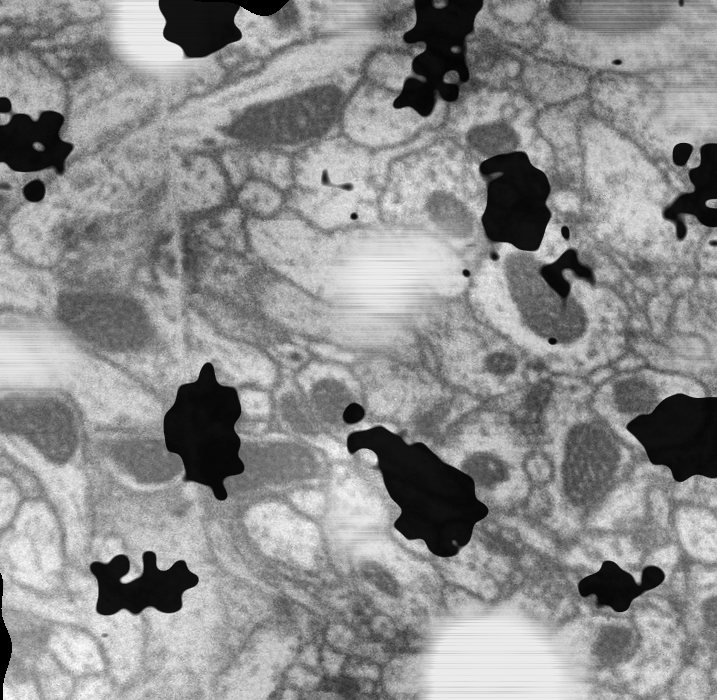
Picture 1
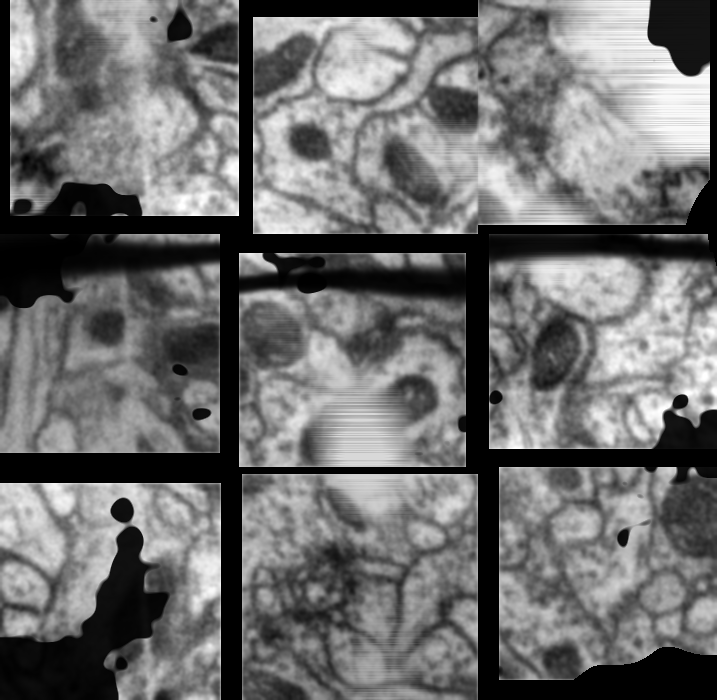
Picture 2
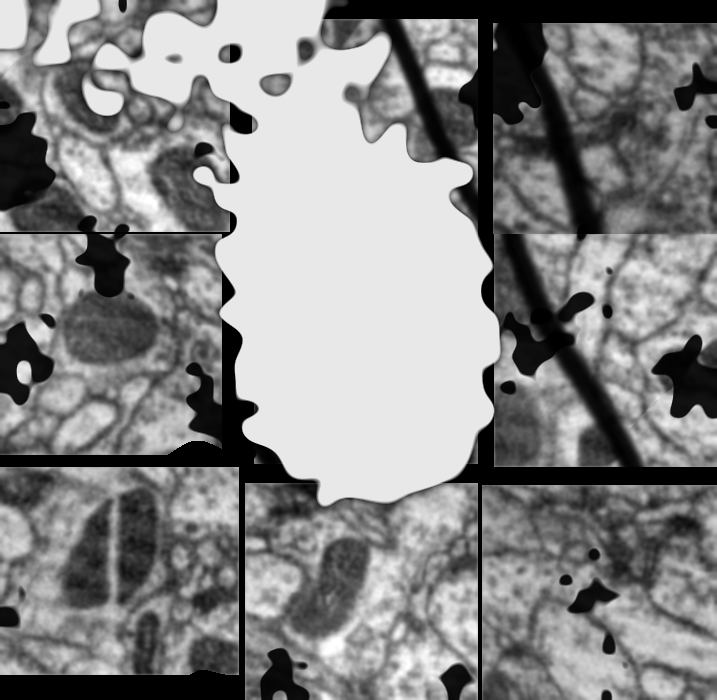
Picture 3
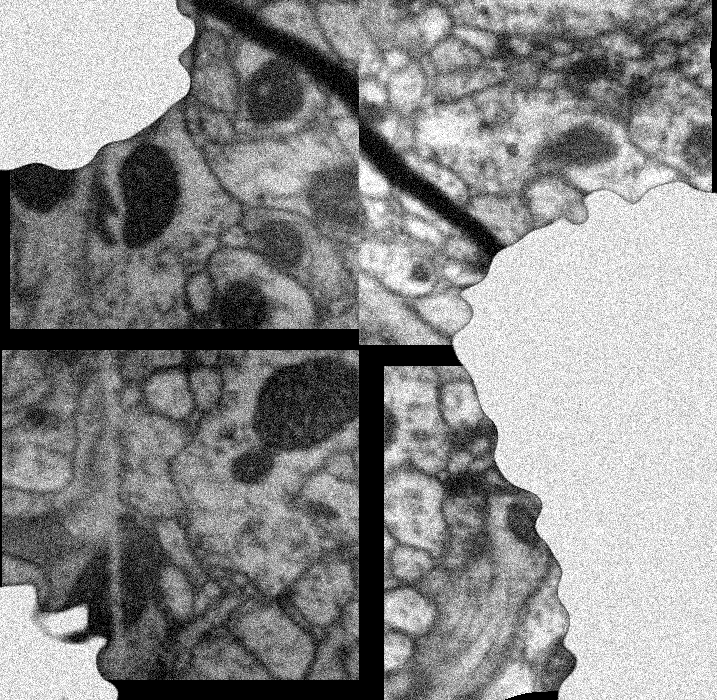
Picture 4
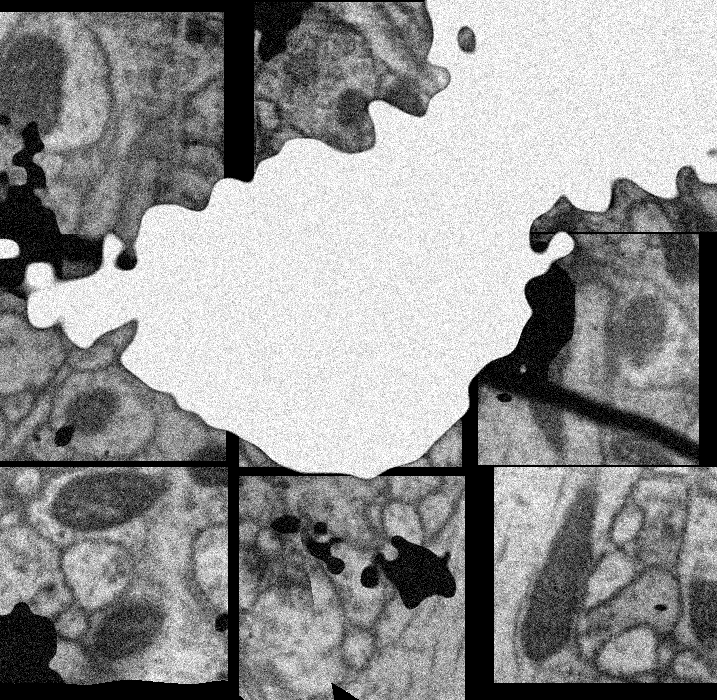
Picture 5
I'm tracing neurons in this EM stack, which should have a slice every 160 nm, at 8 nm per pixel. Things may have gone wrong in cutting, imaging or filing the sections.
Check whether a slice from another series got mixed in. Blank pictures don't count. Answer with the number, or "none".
none

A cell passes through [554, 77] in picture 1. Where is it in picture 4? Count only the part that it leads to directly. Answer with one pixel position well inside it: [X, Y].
[407, 88]

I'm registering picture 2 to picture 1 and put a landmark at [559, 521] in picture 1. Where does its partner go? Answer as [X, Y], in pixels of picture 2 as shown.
[526, 403]

